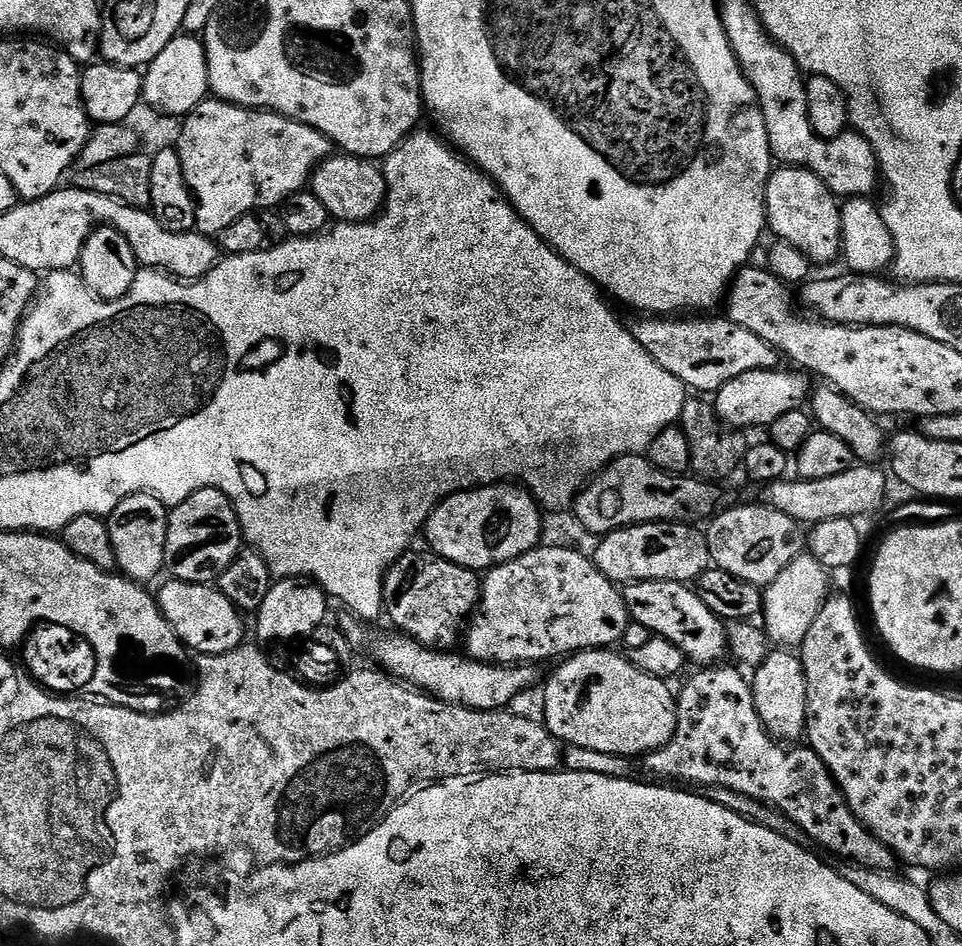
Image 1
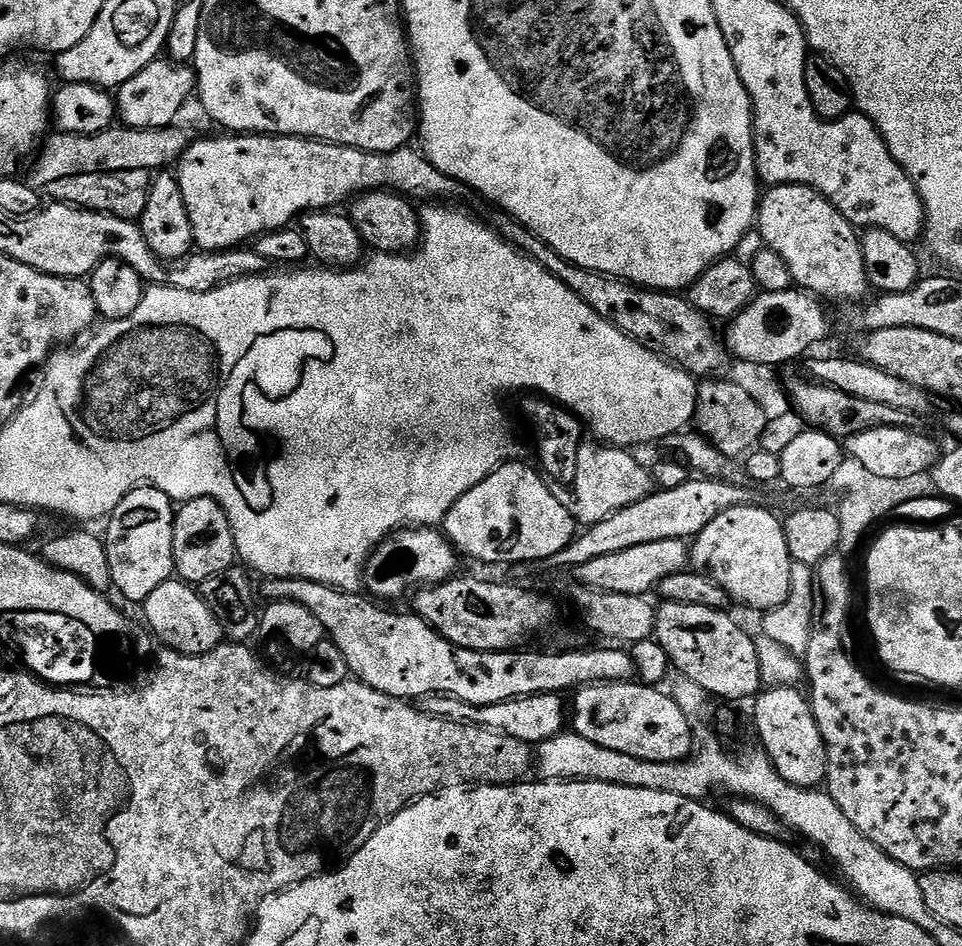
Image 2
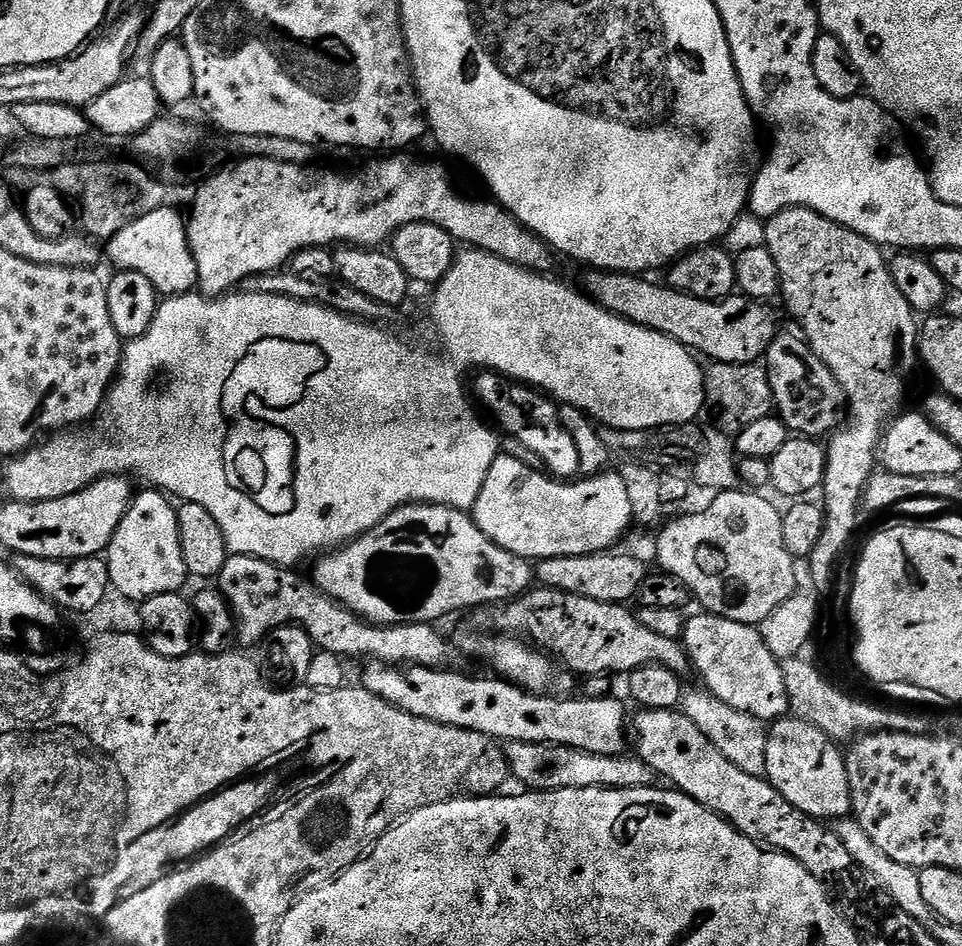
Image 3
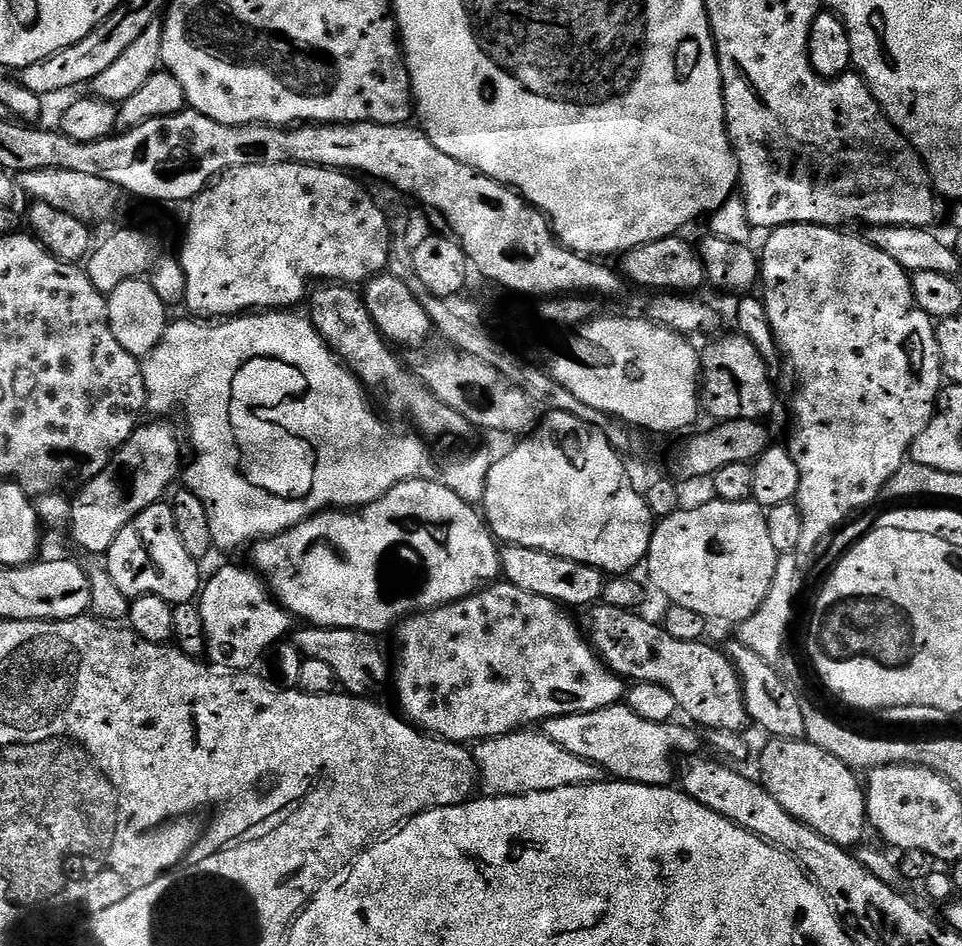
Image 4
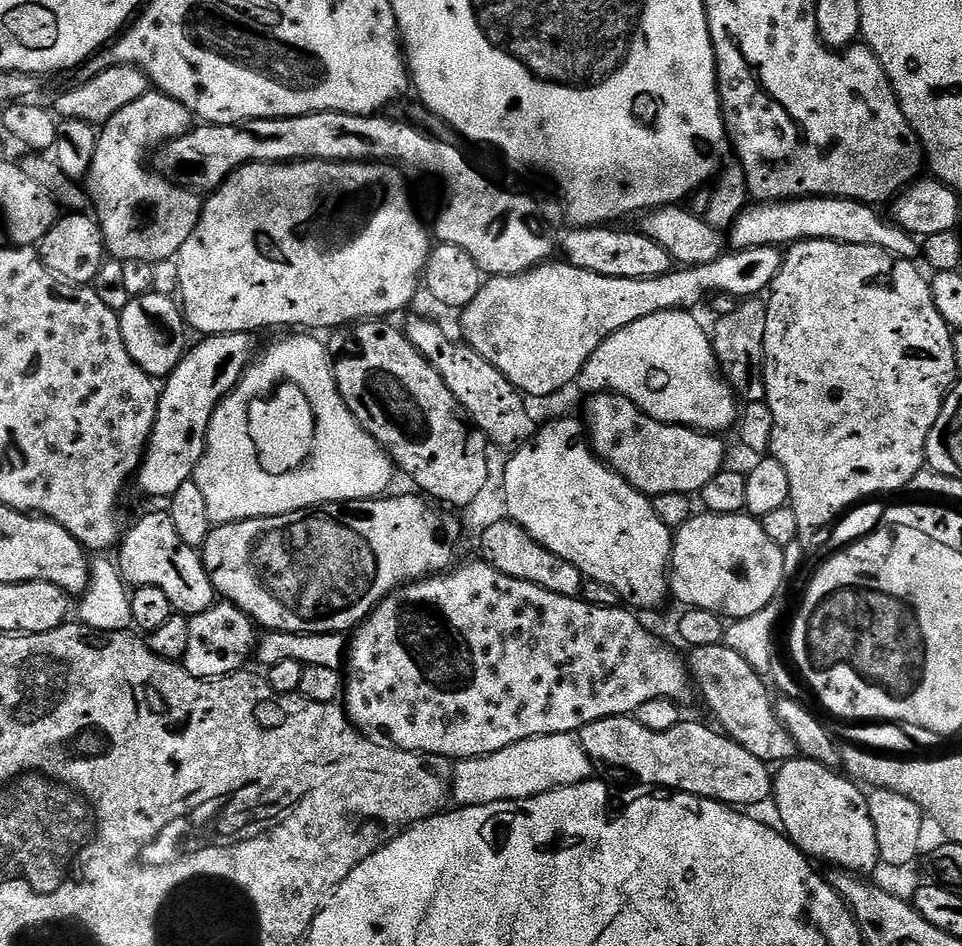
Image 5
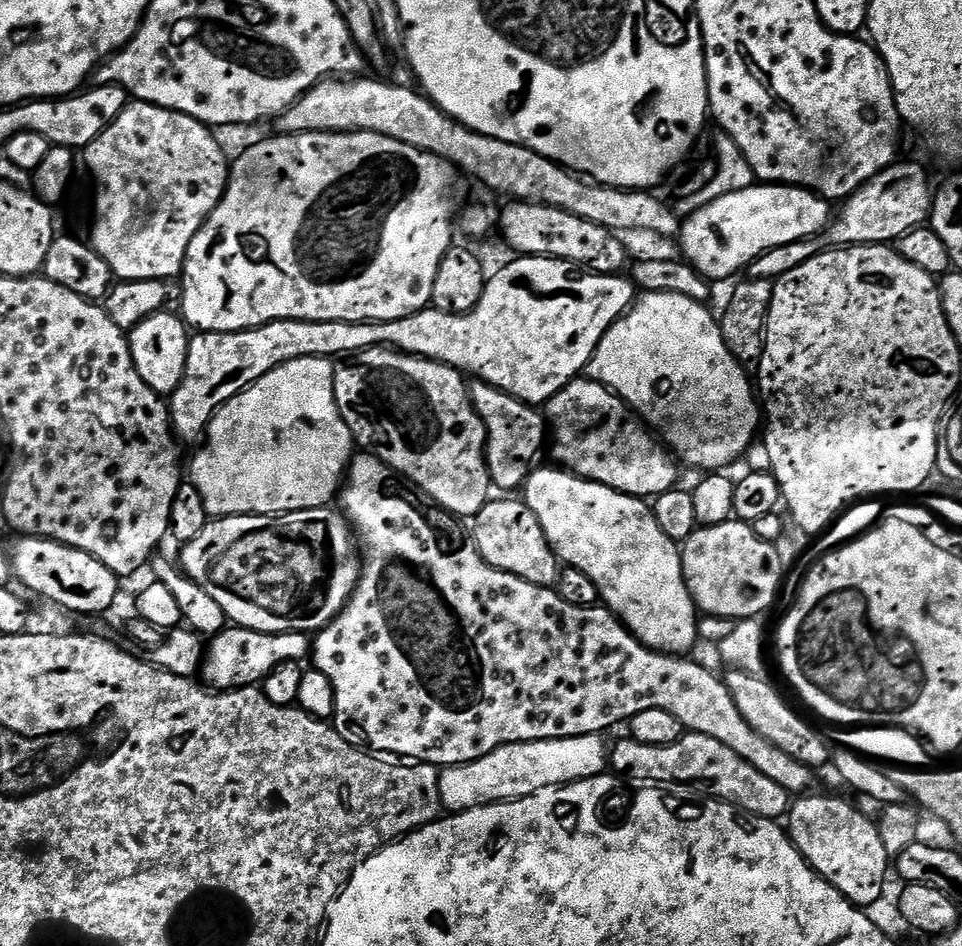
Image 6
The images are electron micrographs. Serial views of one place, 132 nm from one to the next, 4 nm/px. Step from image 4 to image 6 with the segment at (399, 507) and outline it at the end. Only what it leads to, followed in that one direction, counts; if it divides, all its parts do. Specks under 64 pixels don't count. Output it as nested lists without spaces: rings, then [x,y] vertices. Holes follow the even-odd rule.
[[[332,506],[287,512],[281,516],[221,516],[212,518],[209,519],[206,530],[202,530],[202,534],[198,534],[198,538],[194,538],[179,550],[181,552],[178,563],[184,569],[184,573],[194,582],[198,582],[198,586],[202,586],[202,590],[206,590],[206,594],[210,594],[210,598],[214,598],[214,602],[218,602],[218,606],[222,606],[222,610],[235,627],[249,628],[255,632],[306,632],[309,634],[319,632],[347,606],[348,599],[352,597],[352,592],[356,588],[357,582],[360,581],[362,567],[362,556],[358,551],[358,541],[353,533],[352,525],[349,524],[343,512]]]

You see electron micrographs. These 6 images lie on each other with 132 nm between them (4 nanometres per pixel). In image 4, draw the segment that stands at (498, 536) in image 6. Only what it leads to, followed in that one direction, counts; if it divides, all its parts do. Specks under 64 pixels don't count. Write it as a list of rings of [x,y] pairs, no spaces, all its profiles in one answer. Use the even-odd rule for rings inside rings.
[[[517,544],[501,547],[500,566],[503,579],[507,583],[522,590],[530,590],[530,594],[542,594],[542,598],[550,598],[555,604],[565,605],[572,610],[584,607],[587,609],[595,605],[604,594],[605,573],[599,572],[594,566],[586,566],[582,562],[574,562],[570,558],[562,558],[542,550]]]

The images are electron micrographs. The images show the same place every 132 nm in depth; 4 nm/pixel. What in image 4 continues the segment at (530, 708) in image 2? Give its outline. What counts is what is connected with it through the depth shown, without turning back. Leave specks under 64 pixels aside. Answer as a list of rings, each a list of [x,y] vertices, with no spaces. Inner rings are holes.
[[[304,626],[294,636],[294,643],[301,656],[327,662],[334,670],[336,683],[345,693],[367,697],[371,688],[380,688],[390,680],[390,656],[384,653],[377,637],[371,632],[359,632],[353,628],[317,628]],[[621,702],[586,714],[550,718],[542,725],[542,735],[562,746],[562,750],[570,750],[570,754],[603,768],[609,777],[617,781],[668,786],[678,772],[676,755],[679,752],[696,754],[701,751],[701,733],[687,723],[680,723],[646,722],[646,718],[638,718],[627,703]]]

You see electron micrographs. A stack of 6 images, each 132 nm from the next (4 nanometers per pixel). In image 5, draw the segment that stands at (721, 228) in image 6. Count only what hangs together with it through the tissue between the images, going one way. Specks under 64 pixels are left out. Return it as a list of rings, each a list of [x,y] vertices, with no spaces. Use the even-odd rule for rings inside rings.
[[[809,196],[783,202],[756,202],[744,209],[731,224],[730,244],[733,249],[754,246],[788,246],[801,240],[833,240],[854,246],[874,246],[902,260],[915,261],[922,244],[917,237],[897,224],[884,220],[877,209],[860,200],[844,200],[841,196]]]

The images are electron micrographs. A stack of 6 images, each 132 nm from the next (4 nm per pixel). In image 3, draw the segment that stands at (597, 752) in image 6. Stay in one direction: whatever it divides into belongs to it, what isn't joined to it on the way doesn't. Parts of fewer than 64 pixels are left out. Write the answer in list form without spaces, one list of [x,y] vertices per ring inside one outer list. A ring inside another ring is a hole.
[[[514,742],[506,748],[508,770],[524,783],[523,787],[537,792],[553,792],[559,788],[650,788],[654,784],[652,767],[632,754],[603,756],[574,750],[557,744]]]

